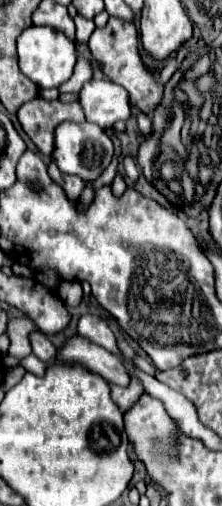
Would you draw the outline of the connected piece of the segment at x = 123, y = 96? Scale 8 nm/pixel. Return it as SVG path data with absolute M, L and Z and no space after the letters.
M86 81L78 91L78 103L82 103L86 121L104 129L110 129L116 121L126 121L130 117L128 93L112 81Z

